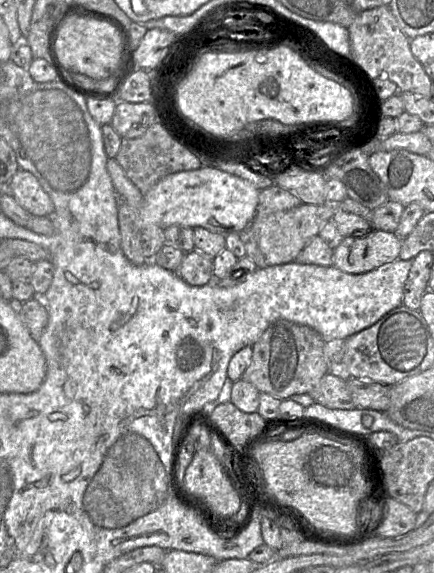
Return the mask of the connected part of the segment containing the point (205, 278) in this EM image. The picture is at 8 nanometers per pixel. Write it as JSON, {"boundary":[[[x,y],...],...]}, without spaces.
{"boundary":[[[194,249],[185,253],[175,273],[191,286],[202,287],[211,284],[214,282],[213,258]]]}

